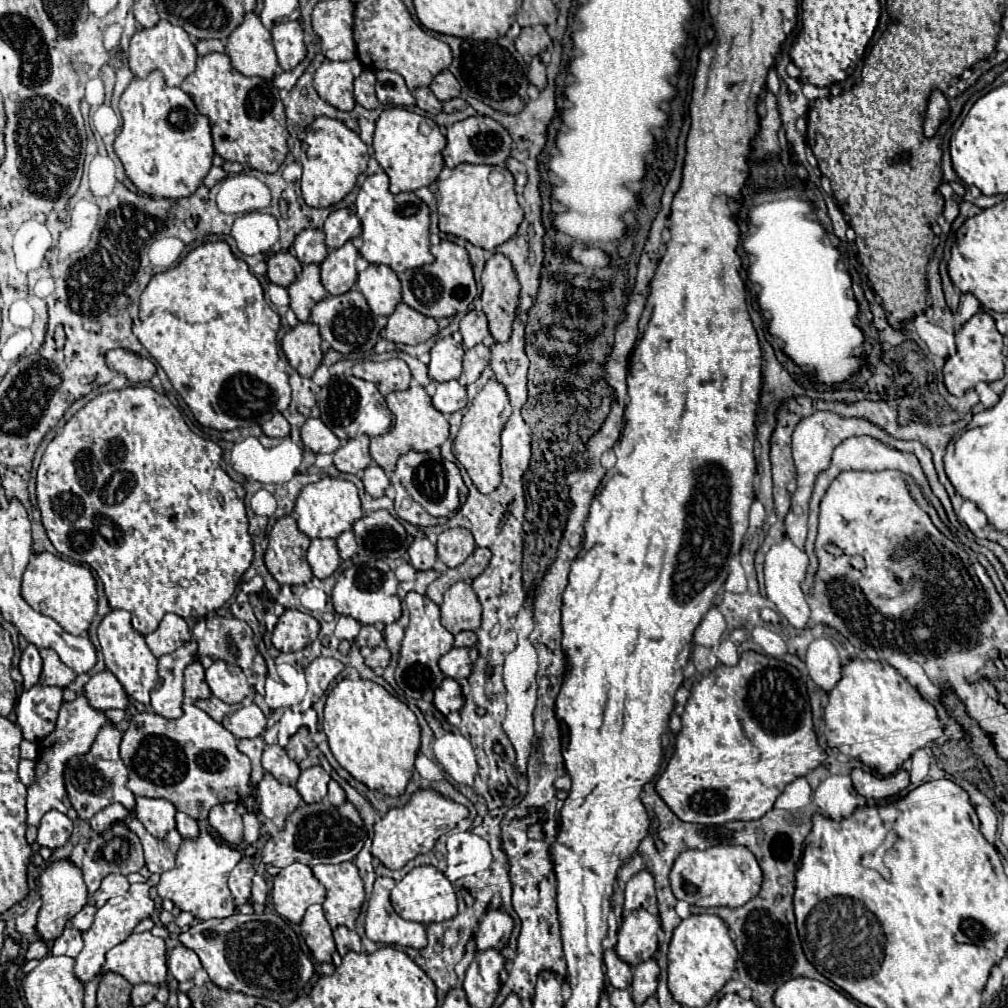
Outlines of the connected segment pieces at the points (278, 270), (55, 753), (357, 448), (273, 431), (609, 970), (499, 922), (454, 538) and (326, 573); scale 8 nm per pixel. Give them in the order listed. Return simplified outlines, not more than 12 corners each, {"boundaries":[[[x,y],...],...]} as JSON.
{"boundaries":[[[290,251],[266,259],[268,279],[288,287],[302,265]],[[84,693],[40,739],[26,799],[26,841],[50,809],[68,811],[64,767],[112,723]],[[358,435],[334,453],[342,473],[358,473],[372,463],[368,435]],[[280,413],[262,423],[268,437],[288,437],[290,425]],[[614,949],[604,951],[606,977],[616,989],[630,989],[632,967]],[[488,909],[476,933],[476,947],[502,949],[514,919]],[[464,527],[438,535],[438,557],[458,567],[476,549]],[[312,539],[308,563],[318,579],[340,565],[336,539]]]}

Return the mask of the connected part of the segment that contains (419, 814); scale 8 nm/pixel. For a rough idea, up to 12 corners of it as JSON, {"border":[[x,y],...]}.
{"border":[[434,789],[374,823],[372,855],[402,869],[468,817]]}

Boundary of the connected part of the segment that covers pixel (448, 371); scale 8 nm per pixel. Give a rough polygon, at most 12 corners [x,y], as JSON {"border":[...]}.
{"border":[[452,337],[430,351],[428,375],[452,381],[462,375],[464,347]]}

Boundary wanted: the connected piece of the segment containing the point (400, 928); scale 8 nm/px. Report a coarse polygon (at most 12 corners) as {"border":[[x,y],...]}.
{"border":[[376,877],[366,937],[400,947],[426,947],[422,923],[390,905],[396,885]]}

